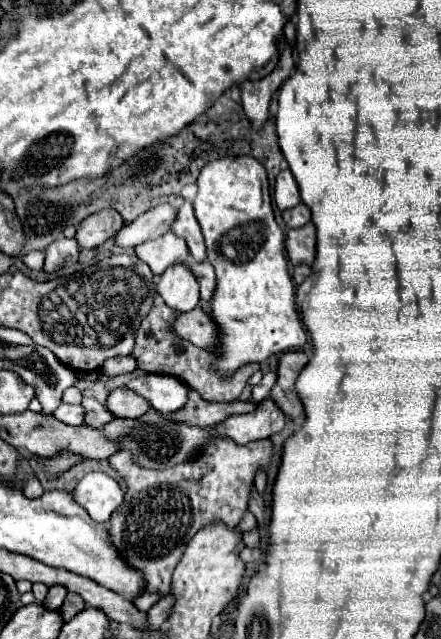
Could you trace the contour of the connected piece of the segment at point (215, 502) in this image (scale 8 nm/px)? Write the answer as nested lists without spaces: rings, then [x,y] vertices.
[[[214,434],[204,442],[196,458],[176,464],[168,470],[140,468],[132,452],[116,452],[108,458],[110,466],[126,482],[122,506],[112,512],[108,534],[120,558],[142,572],[146,586],[144,592],[156,592],[162,598],[170,594],[170,578],[180,562],[186,544],[198,530],[214,522],[234,528],[248,510],[250,490],[254,488],[254,474],[262,466],[268,468],[272,456],[272,442],[258,440],[250,444],[236,444],[232,438]]]

